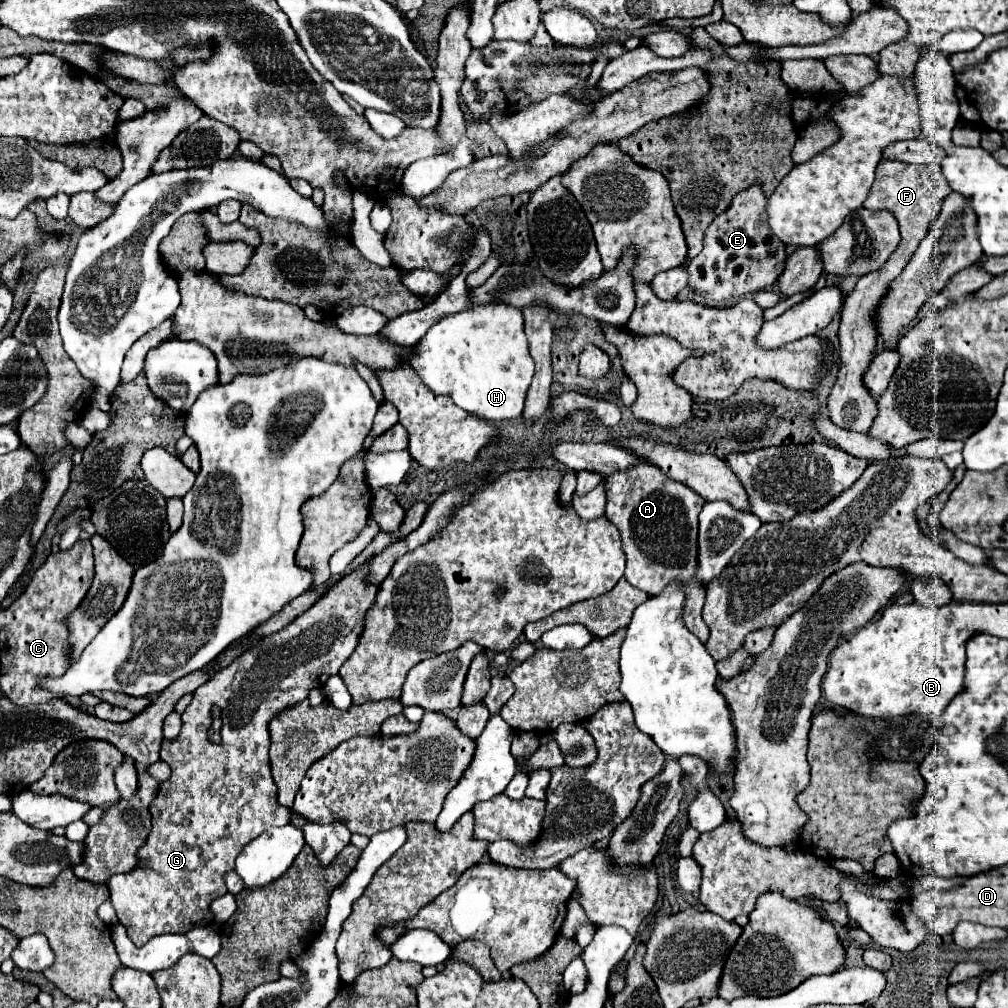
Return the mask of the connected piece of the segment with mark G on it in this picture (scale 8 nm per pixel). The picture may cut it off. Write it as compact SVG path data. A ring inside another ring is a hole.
M367 560L361 568L349 572L349 574L345 574L341 580L337 580L337 582L327 590L327 594L323 594L307 612L303 612L299 618L295 618L293 622L289 622L283 630L279 630L279 632L275 632L275 634L271 634L271 636L259 640L257 646L251 646L247 652L243 652L241 656L237 656L237 658L231 662L231 666L225 666L225 668L217 670L217 672L213 674L213 678L211 678L207 684L203 684L199 690L193 692L193 702L191 702L191 704L187 706L187 710L181 714L183 726L181 726L179 736L173 738L173 740L163 738L163 744L161 744L161 760L169 764L171 776L169 776L169 780L161 782L159 792L157 792L155 800L153 800L151 806L149 806L149 812L151 812L151 816L153 816L153 828L151 828L151 834L149 834L145 846L139 848L141 866L137 866L135 872L131 872L131 874L117 874L117 876L111 878L111 882L109 882L109 894L111 894L113 908L115 908L115 912L117 912L117 918L119 918L119 922L127 928L127 936L131 938L131 942L133 942L135 946L143 946L147 940L151 940L153 936L159 936L159 934L167 934L167 932L175 932L175 934L179 932L179 934L183 934L183 932L187 932L187 930L203 928L203 926L213 924L211 902L213 902L215 898L227 894L227 886L225 886L223 876L225 876L225 872L235 870L235 858L239 856L239 852L241 852L251 840L255 840L259 834L263 834L263 830L273 828L273 826L285 826L285 824L289 824L289 810L283 808L283 806L279 806L279 802L277 802L277 786L275 786L275 782L273 782L273 778L271 778L271 768L269 768L269 720L271 720L277 712L281 712L281 710L285 710L285 708L289 708L289 706L293 706L293 704L305 700L311 688L323 686L323 684L327 682L329 676L333 676L333 674L339 672L339 668L343 666L343 662L345 662L345 660L353 654L353 650L357 648L361 630L363 630L363 626L365 626L365 614L367 614L367 610L375 604L375 594L377 594L377 590L379 590L379 586L367 582L367 572L369 572L369 560Z

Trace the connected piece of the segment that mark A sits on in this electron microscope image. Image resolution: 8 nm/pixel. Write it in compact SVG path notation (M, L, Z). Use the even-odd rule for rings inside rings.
M639 464L609 474L605 478L605 496L605 516L619 528L623 550L627 554L625 580L649 596L657 596L667 584L679 582L685 592L683 624L705 644L709 638L709 628L701 620L703 584L695 576L699 564L697 516L705 500L691 488L663 476L651 464Z

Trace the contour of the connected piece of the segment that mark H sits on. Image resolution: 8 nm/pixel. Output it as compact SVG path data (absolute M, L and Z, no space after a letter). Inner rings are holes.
M499 300L489 304L477 304L469 310L463 310L459 314L451 314L439 320L435 326L429 328L425 338L415 346L411 366L419 376L423 376L423 382L435 394L449 396L455 400L459 408L467 410L469 414L475 414L493 422L521 416L525 394L535 374L535 362L529 354L529 342L523 332L523 314L519 308Z

